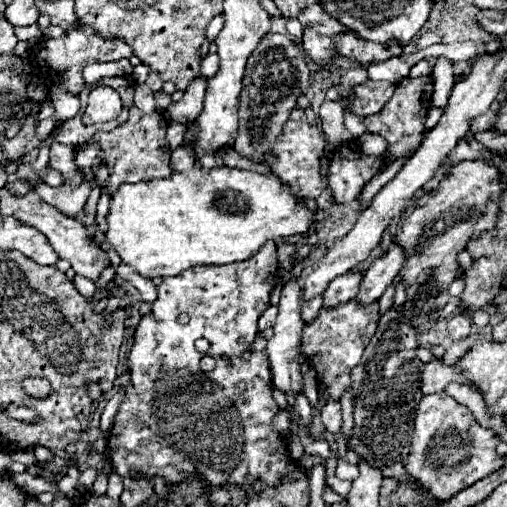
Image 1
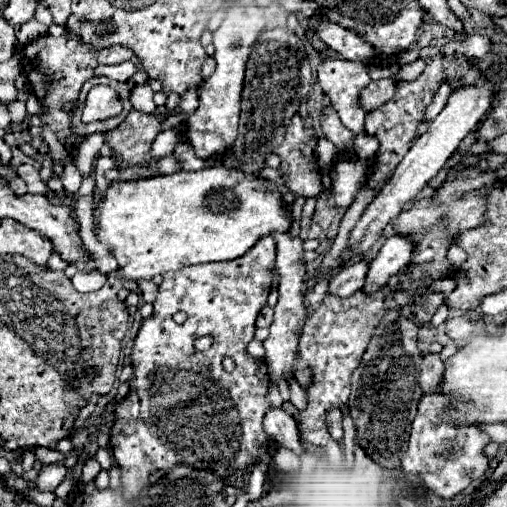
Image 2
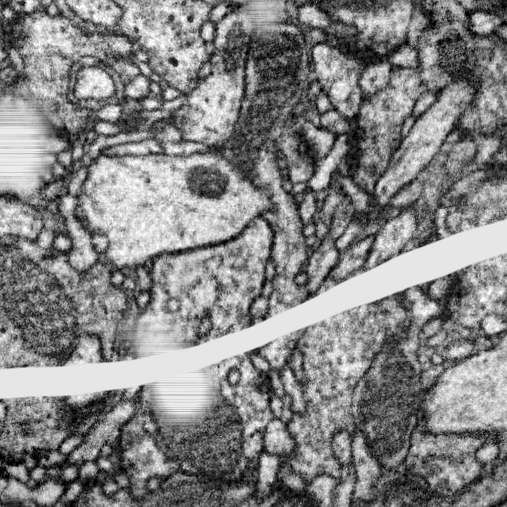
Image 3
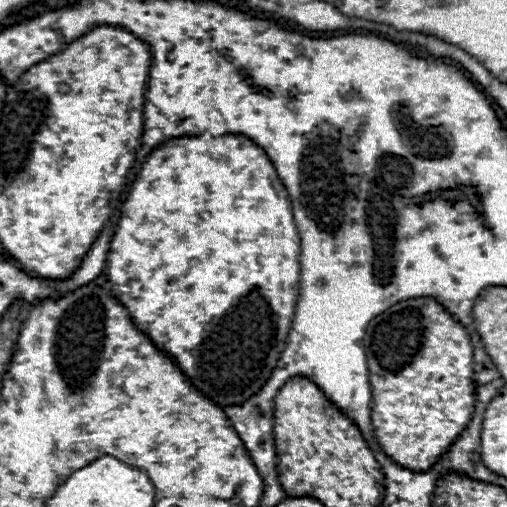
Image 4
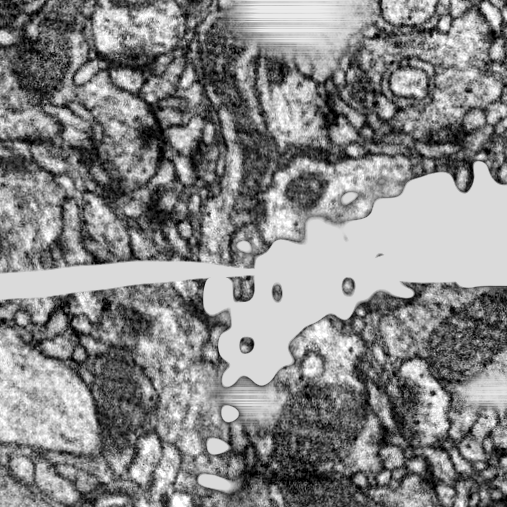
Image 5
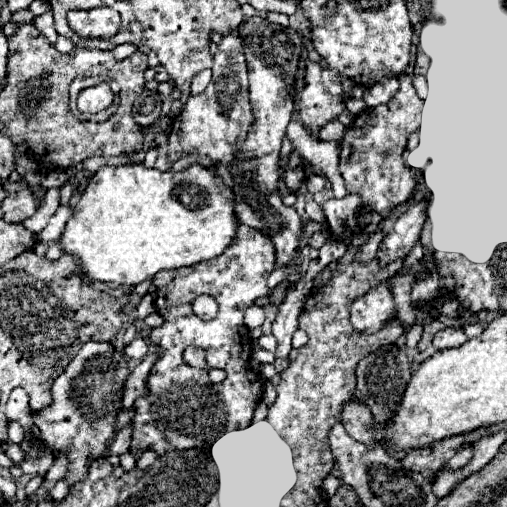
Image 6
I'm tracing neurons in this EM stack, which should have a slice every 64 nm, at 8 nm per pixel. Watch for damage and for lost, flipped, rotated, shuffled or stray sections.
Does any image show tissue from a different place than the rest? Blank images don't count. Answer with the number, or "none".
4

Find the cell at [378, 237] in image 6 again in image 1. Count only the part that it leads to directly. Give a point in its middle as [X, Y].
[344, 290]

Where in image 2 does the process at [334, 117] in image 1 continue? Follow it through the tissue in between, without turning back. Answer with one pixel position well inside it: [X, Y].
[332, 129]

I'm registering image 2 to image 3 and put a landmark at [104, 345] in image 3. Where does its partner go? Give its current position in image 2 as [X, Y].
[107, 358]

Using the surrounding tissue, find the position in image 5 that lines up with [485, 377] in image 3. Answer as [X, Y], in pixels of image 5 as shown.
[25, 378]

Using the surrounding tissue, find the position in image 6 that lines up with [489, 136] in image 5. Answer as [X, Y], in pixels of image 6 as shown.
[15, 156]

